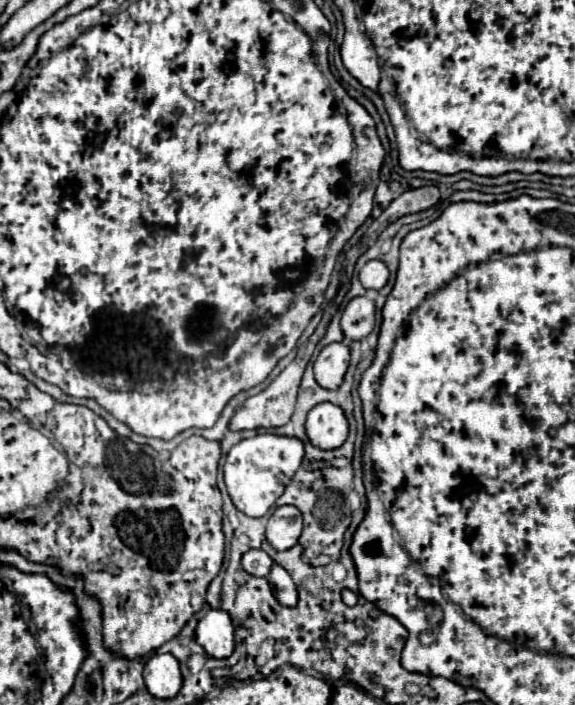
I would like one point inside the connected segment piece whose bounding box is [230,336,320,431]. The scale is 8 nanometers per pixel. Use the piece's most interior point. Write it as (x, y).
(273, 407)

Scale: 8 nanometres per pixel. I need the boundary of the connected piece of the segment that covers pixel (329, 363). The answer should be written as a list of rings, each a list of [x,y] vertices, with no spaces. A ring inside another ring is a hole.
[[[334,342],[328,344],[316,358],[314,362],[314,374],[316,382],[328,390],[336,390],[350,364],[350,350],[344,342]]]

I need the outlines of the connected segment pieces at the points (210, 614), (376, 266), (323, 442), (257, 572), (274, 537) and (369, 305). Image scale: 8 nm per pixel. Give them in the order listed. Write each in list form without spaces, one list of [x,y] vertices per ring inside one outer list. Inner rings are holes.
[[[208,610],[196,626],[196,640],[212,658],[228,658],[234,652],[234,626],[224,610]]]
[[[370,260],[360,270],[360,282],[368,290],[380,290],[388,282],[388,266],[382,260]]]
[[[322,402],[308,412],[306,434],[310,442],[322,450],[340,448],[348,438],[348,420],[340,406]]]
[[[248,550],[242,556],[242,566],[252,576],[268,576],[274,560],[264,550]]]
[[[280,506],[266,524],[266,538],[276,550],[292,548],[302,534],[302,512],[296,506]]]
[[[358,296],[348,302],[342,314],[342,330],[346,340],[366,338],[376,324],[376,304],[368,296]]]

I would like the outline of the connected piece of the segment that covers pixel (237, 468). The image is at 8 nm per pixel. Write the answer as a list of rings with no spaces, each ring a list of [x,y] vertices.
[[[266,432],[240,440],[236,446],[232,446],[224,462],[224,482],[236,508],[248,516],[264,516],[270,506],[282,496],[286,484],[300,468],[302,458],[304,442],[294,436],[278,436]]]

